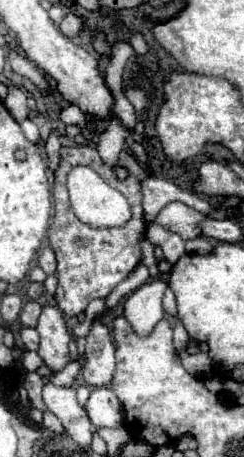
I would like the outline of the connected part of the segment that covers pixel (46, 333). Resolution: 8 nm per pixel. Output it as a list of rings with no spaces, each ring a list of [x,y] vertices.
[[[45,306],[39,316],[37,332],[41,336],[37,354],[41,356],[43,364],[53,374],[63,370],[71,362],[69,348],[67,348],[71,342],[71,334],[63,320],[63,314],[55,306]]]

